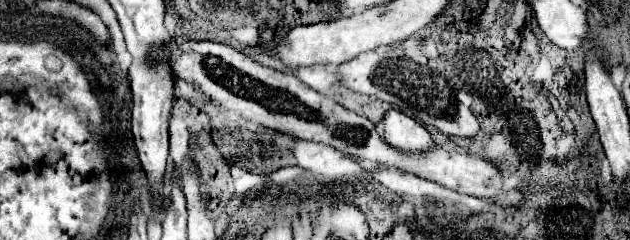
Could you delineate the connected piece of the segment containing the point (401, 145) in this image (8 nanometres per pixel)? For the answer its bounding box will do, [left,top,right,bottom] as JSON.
[382,111,434,153]

